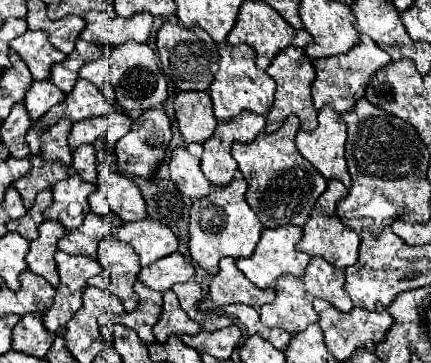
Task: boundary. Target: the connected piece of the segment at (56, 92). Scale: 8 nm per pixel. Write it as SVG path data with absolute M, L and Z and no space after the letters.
M33 82L25 94L25 108L33 122L37 122L49 108L61 104L65 94L53 82Z

